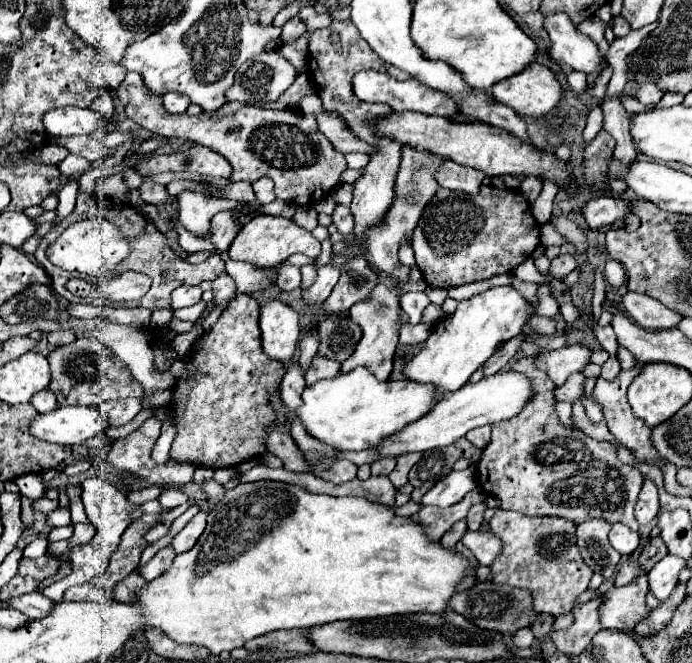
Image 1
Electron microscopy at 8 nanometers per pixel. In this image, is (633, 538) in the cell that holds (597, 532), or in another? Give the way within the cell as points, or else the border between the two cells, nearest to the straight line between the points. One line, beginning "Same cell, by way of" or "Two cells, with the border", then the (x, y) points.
Two cells, with the border (611, 524), (611, 530), (608, 534), (609, 543), (622, 556)

